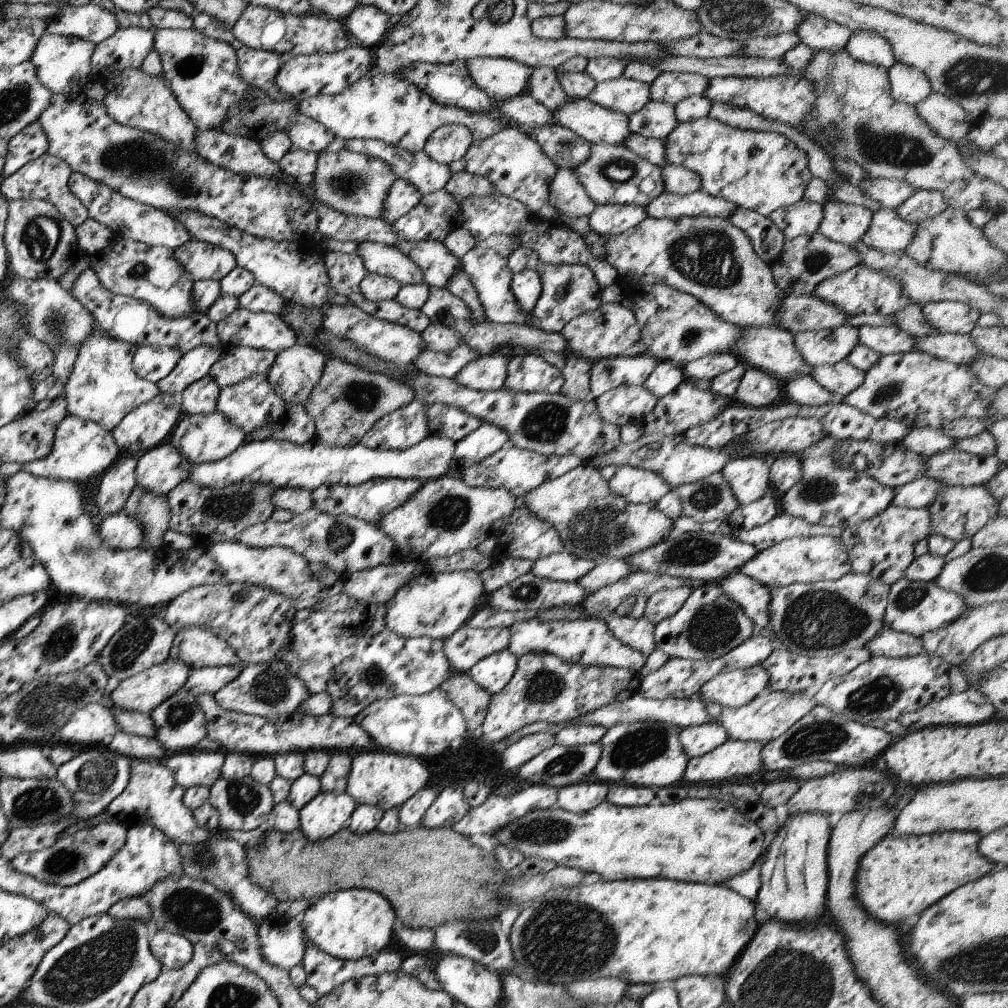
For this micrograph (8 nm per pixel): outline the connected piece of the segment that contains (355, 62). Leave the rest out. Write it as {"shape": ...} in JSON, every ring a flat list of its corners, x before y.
{"shape":[[350,41,345,47,332,53,315,51,308,55,284,57,273,82,281,94,293,99,302,100,327,94,333,96,345,90,347,86,351,86,355,80,359,80,372,67,372,64,372,50]]}

